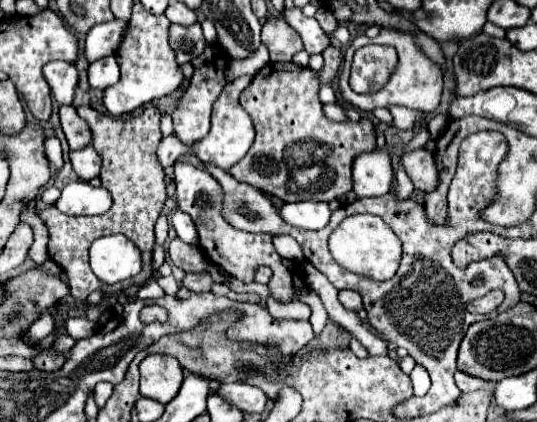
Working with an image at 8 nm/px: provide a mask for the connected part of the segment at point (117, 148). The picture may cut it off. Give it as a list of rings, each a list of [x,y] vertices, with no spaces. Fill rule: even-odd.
[[[88,105],[78,107],[78,115],[88,123],[88,127],[92,131],[92,147],[102,157],[100,179],[102,179],[102,185],[106,189],[110,189],[114,203],[108,213],[97,216],[69,217],[60,213],[56,207],[38,209],[36,213],[48,227],[50,259],[68,275],[70,295],[86,299],[97,289],[103,289],[106,293],[120,293],[128,285],[146,283],[150,279],[154,223],[160,217],[160,211],[166,201],[166,181],[164,181],[162,165],[158,163],[158,157],[156,157],[156,147],[162,139],[162,133],[160,133],[160,113],[154,105],[146,107],[142,115],[132,117],[128,121],[102,115]],[[114,233],[128,235],[132,241],[136,241],[136,247],[142,251],[142,273],[130,281],[106,285],[96,277],[90,268],[89,249],[94,239],[98,239],[102,235],[114,235]]]

